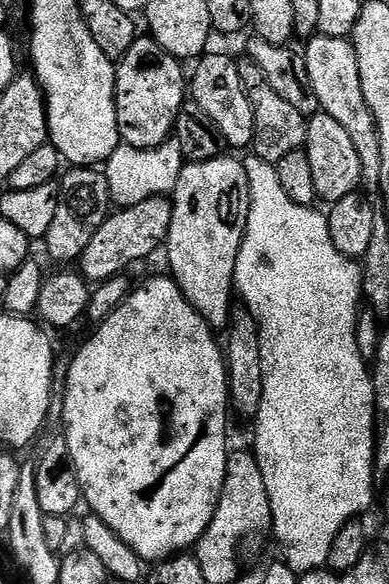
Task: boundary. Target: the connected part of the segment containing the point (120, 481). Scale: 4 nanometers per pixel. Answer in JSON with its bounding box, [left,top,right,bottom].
[63,275,231,563]

